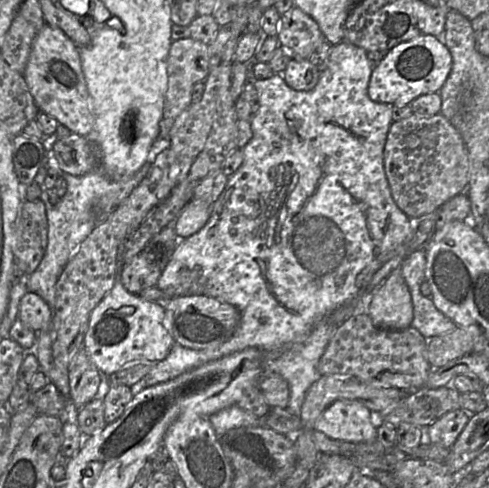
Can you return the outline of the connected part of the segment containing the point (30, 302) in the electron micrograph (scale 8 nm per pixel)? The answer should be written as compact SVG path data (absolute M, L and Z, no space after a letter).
M27 292L20 301L18 318L34 331L48 330L53 310L37 293Z

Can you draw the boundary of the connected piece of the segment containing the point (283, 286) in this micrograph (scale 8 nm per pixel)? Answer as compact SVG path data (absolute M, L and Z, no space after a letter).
M344 40L333 45L326 69L321 72L317 85L309 91L297 91L290 88L281 74L274 74L271 78L264 80L250 79L258 91L260 108L251 121L253 136L243 148L243 162L239 169L228 178L224 191L213 203L210 218L205 226L187 238L179 238L179 244L156 284L156 287L170 299L180 295L207 295L229 303L240 312L239 325L227 341L215 348L195 350L175 342L167 357L158 362L150 373L142 379L145 382L145 387L166 382L210 361L246 348L255 347L264 353L263 372L277 373L287 381L289 385L287 409L300 417L301 407L308 389L322 376L318 370L320 358L334 331L339 326L332 322L332 314L339 308L354 302L364 290L374 294L390 273L398 267L401 268L402 276L411 295L413 320L410 327L417 329L427 340L449 333L457 327L450 318L436 308L431 297L424 296L420 291L420 286L425 280L425 249L416 250L409 255L405 253L405 244L412 239L412 233L416 231L416 223L419 219L410 219L399 209L391 195L384 170L384 146L393 122L393 105L374 102L368 96L368 84L373 67L370 65L366 53L364 49Z

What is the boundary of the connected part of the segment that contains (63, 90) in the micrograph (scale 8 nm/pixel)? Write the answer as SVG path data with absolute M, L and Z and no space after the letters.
M46 24L35 37L23 76L40 111L57 119L72 133L91 141L95 116L84 78L79 48L58 27Z

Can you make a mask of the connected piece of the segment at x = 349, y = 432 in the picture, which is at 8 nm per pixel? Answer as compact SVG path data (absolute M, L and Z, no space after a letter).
M336 400L323 411L313 427L335 440L352 443L377 440L373 412L358 401Z

